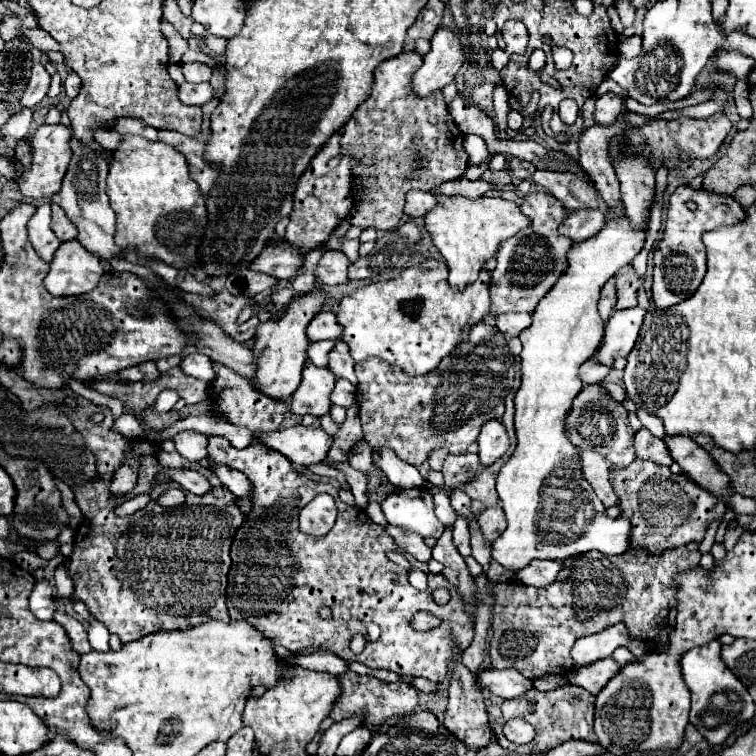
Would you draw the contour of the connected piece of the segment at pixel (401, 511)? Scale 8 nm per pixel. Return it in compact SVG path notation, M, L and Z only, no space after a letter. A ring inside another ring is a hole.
M426 488L394 490L380 498L380 508L390 524L404 530L418 532L420 536L432 534L434 538L444 532L444 524L434 514L432 494Z

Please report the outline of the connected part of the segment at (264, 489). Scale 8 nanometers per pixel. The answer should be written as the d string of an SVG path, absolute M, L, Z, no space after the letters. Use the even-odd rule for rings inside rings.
M212 436L208 454L212 462L228 464L246 474L252 484L252 510L236 530L230 548L232 566L228 572L226 602L232 620L248 622L254 630L292 654L314 646L346 662L392 670L400 676L422 676L430 682L442 682L448 676L456 648L464 652L474 636L474 622L466 614L456 588L446 606L436 606L432 592L412 588L404 580L404 572L398 572L398 566L386 556L388 550L404 552L392 536L374 524L362 508L340 502L338 490L332 484L314 482L298 474L280 452L258 446L258 442L238 450L226 438ZM322 492L334 498L338 520L328 534L312 538L298 530L298 514ZM322 606L332 610L330 618L320 618ZM420 610L432 612L442 624L428 632L410 630L410 620ZM370 622L378 624L382 634L378 642L366 640L362 654L354 654L350 640L358 632L368 636L366 624Z

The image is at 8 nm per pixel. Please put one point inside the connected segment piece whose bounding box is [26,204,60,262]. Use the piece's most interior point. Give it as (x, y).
(45, 243)

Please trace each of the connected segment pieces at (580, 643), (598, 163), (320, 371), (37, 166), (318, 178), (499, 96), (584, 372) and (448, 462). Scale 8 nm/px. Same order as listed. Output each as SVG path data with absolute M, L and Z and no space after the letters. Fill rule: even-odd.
M618 622L618 624L606 628L598 634L584 636L584 638L576 640L576 644L572 648L572 658L574 658L576 666L586 666L586 664L592 664L596 660L612 656L612 652L620 646L628 648L638 658L648 652L648 644L642 642L642 640L632 638L628 634L626 626L622 622Z
M628 112L624 120L616 122L614 126L598 126L594 124L592 128L588 128L580 140L580 166L582 170L590 176L590 180L594 182L596 190L600 192L600 196L604 198L604 202L616 212L616 214L624 214L624 206L620 202L620 188L618 188L618 178L614 172L614 166L610 162L610 140L624 132L628 124L646 124L646 116L636 114L636 112Z
M308 360L302 370L302 382L292 394L290 410L294 410L294 414L298 416L324 416L332 406L330 392L334 388L334 382L336 376L328 368L318 368Z
M44 124L38 130L30 132L28 136L30 148L32 148L32 164L30 170L24 170L18 178L18 188L26 198L48 198L52 194L56 194L56 190L60 190L62 186L62 178L68 170L68 162L72 158L72 150L70 150L70 138L72 138L72 130L64 124Z
M334 134L328 140L328 146L320 150L320 156L312 158L308 172L302 174L296 194L294 194L294 212L290 216L290 222L286 226L286 240L290 244L302 246L302 248L314 248L318 244L324 244L330 236L330 232L350 216L352 212L352 158L344 156L340 150L340 134ZM332 156L342 156L336 170L328 168L328 160Z
M496 84L494 88L494 112L496 112L496 122L500 130L508 130L508 92L504 90L502 84Z
M588 360L584 366L580 366L580 378L584 378L584 384L600 384L608 372L610 368L598 360Z
M448 454L442 466L446 490L462 488L468 480L472 480L478 472L478 454Z

